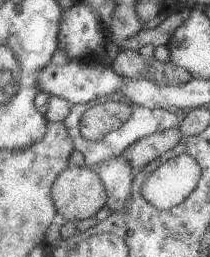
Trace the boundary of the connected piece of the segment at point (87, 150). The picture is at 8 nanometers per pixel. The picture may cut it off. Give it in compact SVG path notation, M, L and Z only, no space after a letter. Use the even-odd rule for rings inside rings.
M112 93L112 95L97 97L96 99L92 99L92 101L88 101L88 103L75 103L72 105L72 109L70 109L70 115L68 115L63 122L67 123L68 131L72 132L75 149L85 155L86 164L91 168L96 168L98 163L110 161L110 159L114 159L114 157L120 157L122 153L127 153L127 150L130 148L130 146L139 139L154 135L154 133L176 129L176 127L179 128L181 125L180 118L178 119L178 117L176 117L174 113L170 113L168 109L150 109L142 105L134 104L134 101L130 101L130 99L128 99L128 97L124 97L122 93ZM108 101L121 101L122 103L126 103L126 105L133 107L134 113L132 113L132 115L118 129L111 131L108 133L108 135L104 135L100 141L90 141L90 139L86 139L81 132L81 115L86 110Z

